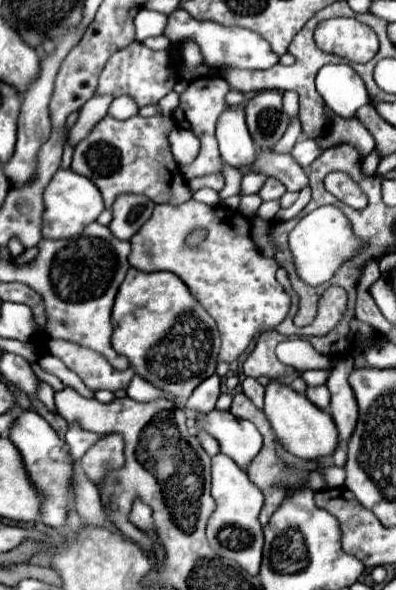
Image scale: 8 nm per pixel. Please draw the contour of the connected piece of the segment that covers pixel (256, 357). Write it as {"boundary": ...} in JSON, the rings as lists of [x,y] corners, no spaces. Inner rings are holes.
{"boundary":[[[274,331],[262,333],[256,341],[254,351],[244,361],[244,373],[248,377],[254,377],[254,379],[258,379],[258,377],[268,377],[272,381],[286,379],[286,365],[282,365],[274,355],[274,347],[282,339],[284,337],[280,333],[274,333]]]}

